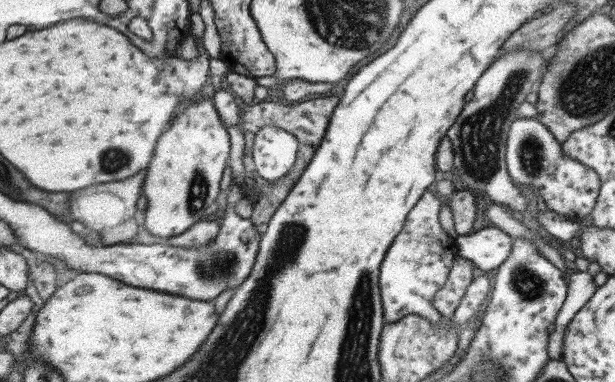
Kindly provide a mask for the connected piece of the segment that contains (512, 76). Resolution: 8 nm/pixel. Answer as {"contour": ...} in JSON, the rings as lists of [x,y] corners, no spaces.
{"contour":[[[508,50],[507,52],[499,53],[497,58],[492,62],[489,68],[485,69],[473,85],[473,96],[469,101],[465,101],[461,107],[459,114],[452,125],[449,125],[445,137],[448,137],[451,144],[452,152],[452,179],[456,182],[462,182],[467,186],[467,189],[472,191],[483,192],[489,200],[497,204],[506,204],[511,210],[517,212],[527,208],[527,198],[521,191],[511,182],[506,171],[504,159],[505,154],[505,139],[509,130],[510,122],[516,119],[516,110],[519,105],[525,101],[525,97],[538,89],[541,82],[542,74],[547,68],[547,61],[541,52],[536,50]]]}

